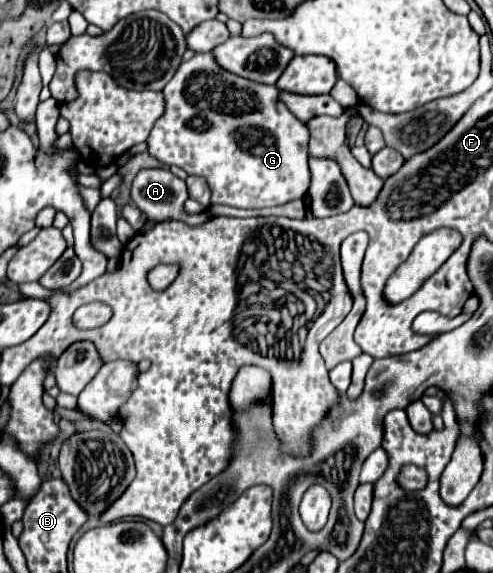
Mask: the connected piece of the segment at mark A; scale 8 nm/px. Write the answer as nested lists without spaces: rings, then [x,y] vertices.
[[[147,168],[137,172],[131,184],[131,200],[147,218],[181,220],[191,224],[191,214],[185,212],[185,200],[189,198],[187,186],[167,168]]]

